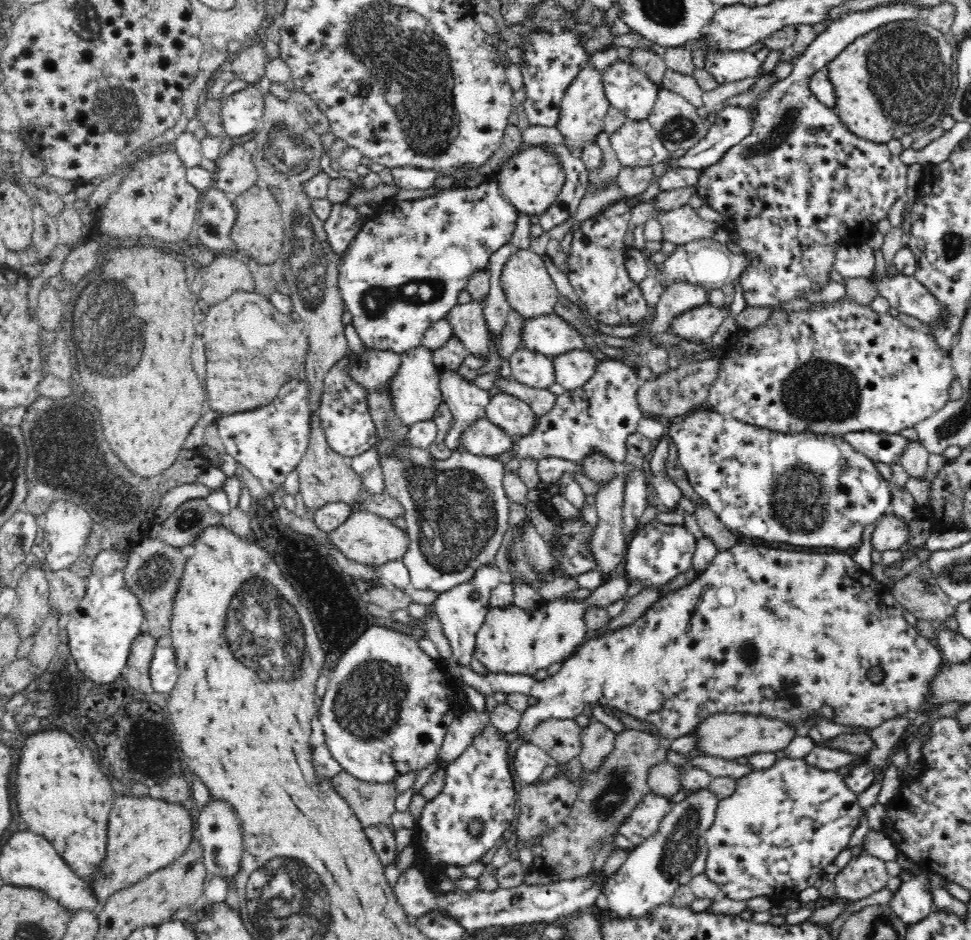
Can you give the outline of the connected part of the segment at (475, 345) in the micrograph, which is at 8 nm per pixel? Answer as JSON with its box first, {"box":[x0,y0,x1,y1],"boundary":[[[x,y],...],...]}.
{"box":[446,299,488,360],"boundary":[[[474,299],[466,304],[457,304],[446,314],[446,321],[452,325],[454,336],[458,337],[469,354],[488,360],[488,328],[483,310],[486,300]]]}

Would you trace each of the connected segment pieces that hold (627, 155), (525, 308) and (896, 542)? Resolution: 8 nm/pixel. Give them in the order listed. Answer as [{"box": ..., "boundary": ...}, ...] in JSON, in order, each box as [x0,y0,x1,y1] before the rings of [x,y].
[{"box":[610,120,670,166],"boundary":[[[626,120],[610,134],[610,143],[622,166],[650,166],[670,158],[670,151],[656,134],[656,127],[647,120]]]},{"box":[500,249,560,319],"boundary":[[[515,249],[500,272],[500,286],[506,295],[510,308],[520,313],[524,319],[554,313],[554,306],[558,302],[560,293],[550,275],[541,255],[532,250]]]},{"box":[871,512,909,552],"boundary":[[[891,512],[884,514],[875,525],[871,543],[880,552],[898,550],[909,540],[908,521]]]}]

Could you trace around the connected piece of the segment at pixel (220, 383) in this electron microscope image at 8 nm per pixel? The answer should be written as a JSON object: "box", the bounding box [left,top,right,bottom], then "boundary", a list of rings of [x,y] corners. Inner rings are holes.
{"box":[204,292,309,414],"boundary":[[[234,292],[206,314],[204,344],[208,358],[206,390],[210,408],[226,414],[266,407],[278,396],[284,382],[302,370],[309,340],[301,324],[280,314],[264,295]],[[292,324],[292,326],[290,326]],[[292,354],[292,358],[288,358]]]}

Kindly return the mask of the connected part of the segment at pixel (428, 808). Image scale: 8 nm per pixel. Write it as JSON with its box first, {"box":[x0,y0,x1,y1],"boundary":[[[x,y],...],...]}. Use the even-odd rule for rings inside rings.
{"box":[411,724,517,881],"boundary":[[[486,724],[482,730],[480,730],[480,734],[474,734],[474,740],[472,740],[472,744],[470,746],[467,746],[467,748],[456,758],[456,760],[452,760],[452,762],[449,762],[445,766],[445,783],[442,789],[442,792],[438,794],[438,796],[435,796],[432,800],[429,800],[422,809],[422,812],[419,816],[419,819],[417,820],[417,824],[414,828],[414,834],[411,838],[411,845],[413,847],[416,847],[418,849],[418,854],[416,858],[416,864],[422,866],[420,868],[420,872],[424,874],[424,876],[427,873],[430,873],[430,875],[436,876],[434,879],[437,881],[438,875],[442,872],[442,870],[446,866],[456,866],[456,867],[462,867],[462,866],[468,866],[468,864],[474,864],[474,862],[478,862],[481,860],[482,856],[492,848],[492,846],[498,846],[498,839],[502,837],[504,834],[511,832],[511,825],[514,820],[516,820],[516,800],[517,800],[517,794],[514,791],[514,780],[512,779],[512,774],[510,773],[510,759],[508,759],[508,756],[506,755],[506,749],[509,745],[508,742],[506,742],[503,739],[503,733],[500,732],[496,727],[494,727],[492,724]],[[474,819],[480,819],[480,821],[484,821],[484,830],[482,830],[482,834],[480,836],[474,836],[473,834],[470,834],[468,832],[468,825],[471,820]]]}

